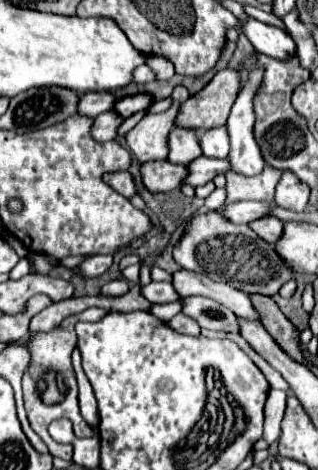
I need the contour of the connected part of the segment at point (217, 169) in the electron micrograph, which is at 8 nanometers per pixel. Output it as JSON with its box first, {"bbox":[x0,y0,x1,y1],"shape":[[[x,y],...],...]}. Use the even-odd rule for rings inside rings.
{"bbox":[183,157,231,187],"shape":[[[197,157],[187,167],[189,167],[189,175],[185,177],[183,183],[189,183],[193,187],[205,185],[213,181],[217,175],[225,175],[231,169],[227,159],[211,159],[211,157]]]}

